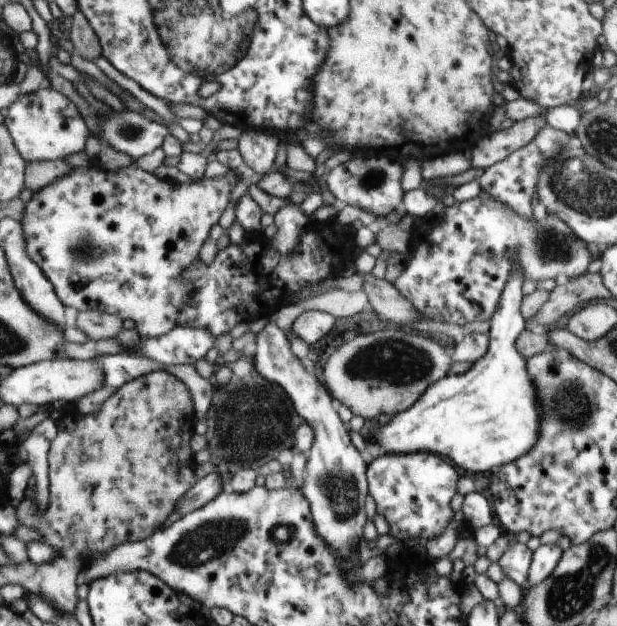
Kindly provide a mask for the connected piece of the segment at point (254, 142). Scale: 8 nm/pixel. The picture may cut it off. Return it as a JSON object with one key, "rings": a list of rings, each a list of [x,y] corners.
{"rings":[[[242,131],[237,138],[237,147],[243,162],[254,172],[263,174],[269,172],[275,160],[275,148],[279,144],[275,135],[263,134],[257,131]]]}

